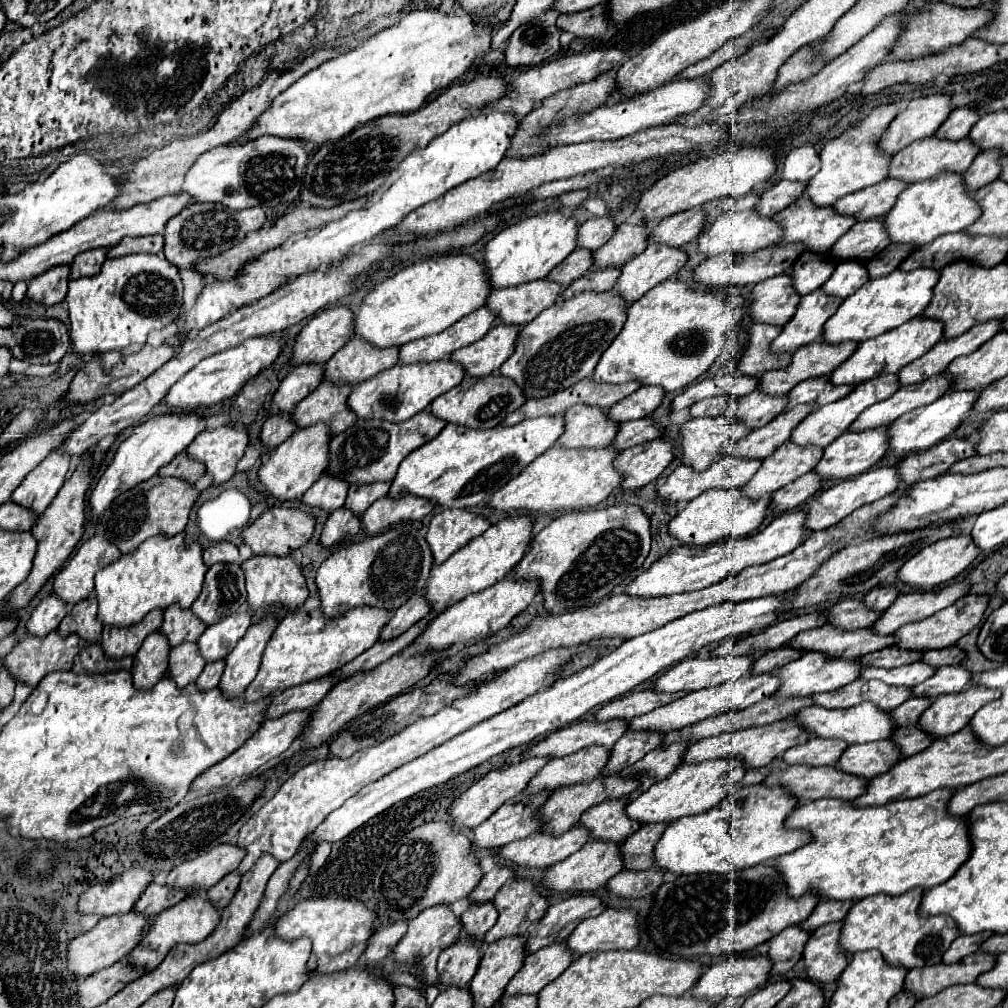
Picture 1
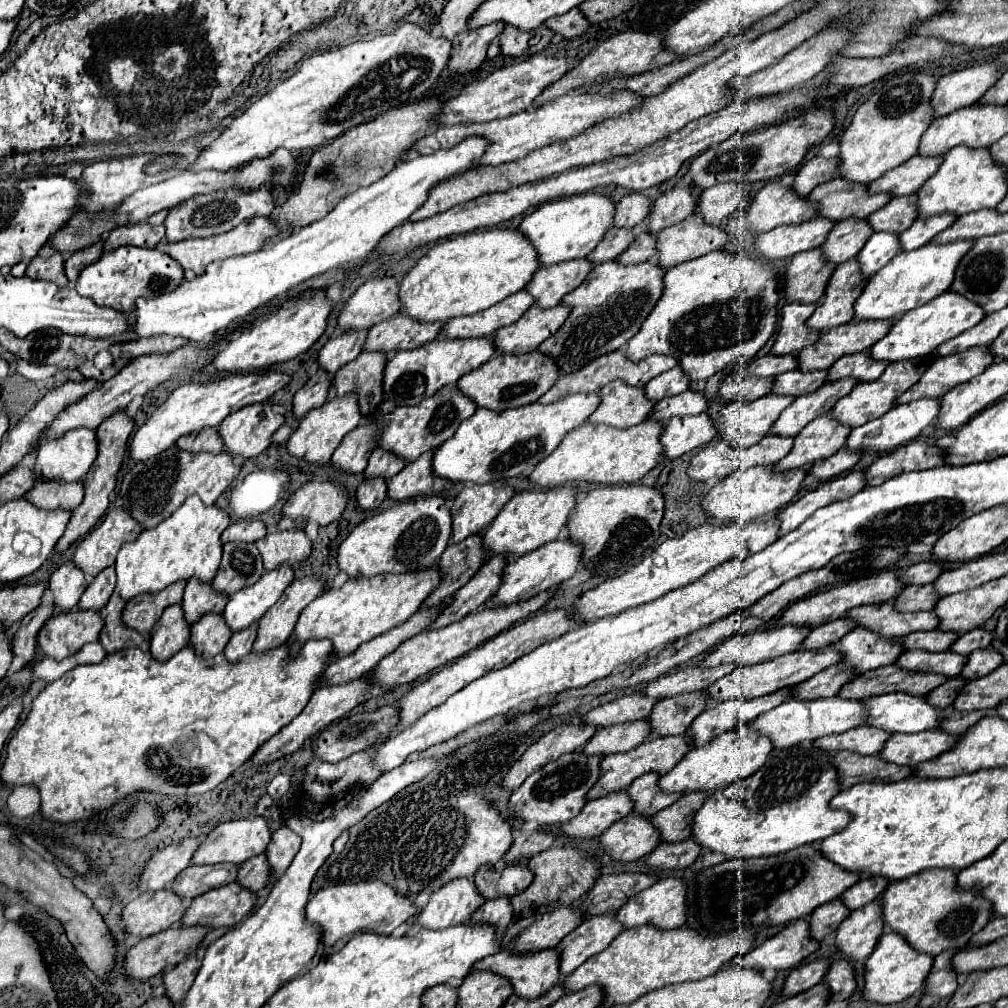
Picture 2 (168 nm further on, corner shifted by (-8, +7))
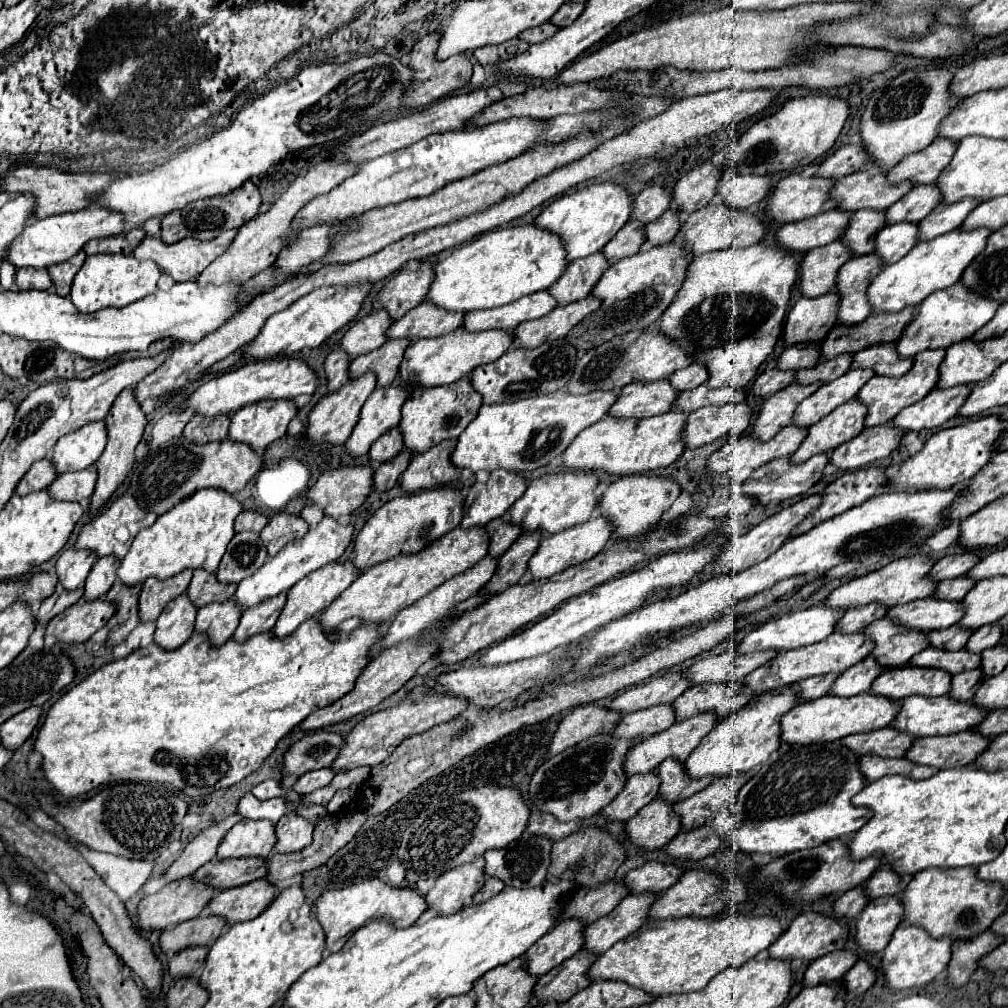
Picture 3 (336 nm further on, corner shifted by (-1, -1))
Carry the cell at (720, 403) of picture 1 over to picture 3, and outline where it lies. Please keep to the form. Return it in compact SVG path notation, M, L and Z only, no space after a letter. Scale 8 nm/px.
M771 368L771 370L767 370L767 372L763 372L761 376L755 378L755 382L751 386L751 394L755 398L763 398L767 394L775 394L781 388L787 388L793 382L793 376L795 376L795 372L783 372L783 370Z

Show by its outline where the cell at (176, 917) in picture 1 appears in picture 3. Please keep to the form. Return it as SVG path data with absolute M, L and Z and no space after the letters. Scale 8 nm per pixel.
M255 880L231 890L219 890L207 904L207 912L225 918L227 926L247 922L259 916L267 904L275 898L277 888L265 880Z

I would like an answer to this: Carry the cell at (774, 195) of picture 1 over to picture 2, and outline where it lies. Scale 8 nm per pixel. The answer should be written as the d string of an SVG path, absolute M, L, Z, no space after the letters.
M814 156L800 168L800 172L794 180L794 190L800 196L808 196L818 184L824 184L836 176L838 176L838 160L836 158Z

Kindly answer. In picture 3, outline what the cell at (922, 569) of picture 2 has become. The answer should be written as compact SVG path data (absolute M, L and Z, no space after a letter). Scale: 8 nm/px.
M973 552L945 556L931 566L931 570L927 572L927 578L937 580L937 582L957 578L957 576L963 576L967 570L971 570L975 562L977 562L977 556Z

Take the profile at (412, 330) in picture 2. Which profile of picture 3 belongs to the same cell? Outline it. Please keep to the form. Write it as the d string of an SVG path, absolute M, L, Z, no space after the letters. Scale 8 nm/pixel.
M421 302L417 308L409 310L401 320L395 320L385 336L387 338L403 338L409 342L421 338L439 338L447 332L453 332L461 326L463 316L459 312L439 312L439 308L431 308L431 304Z

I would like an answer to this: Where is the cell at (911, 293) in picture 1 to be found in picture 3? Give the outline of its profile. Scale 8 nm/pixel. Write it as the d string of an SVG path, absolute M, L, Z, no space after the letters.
M979 228L975 232L951 230L949 234L937 236L927 244L915 244L907 256L899 262L885 266L879 276L867 288L867 302L873 312L901 312L909 306L919 306L931 292L949 288L959 282L967 264L985 248L985 240L991 232Z

